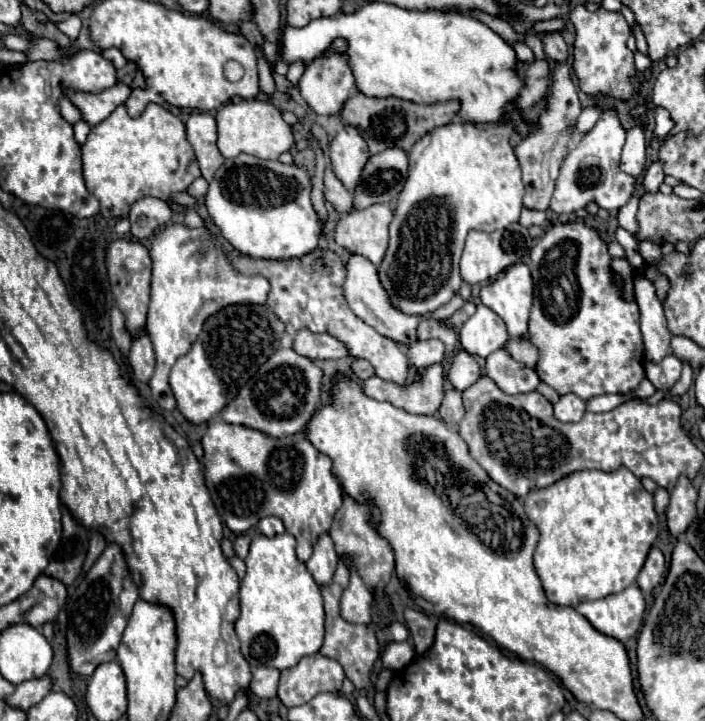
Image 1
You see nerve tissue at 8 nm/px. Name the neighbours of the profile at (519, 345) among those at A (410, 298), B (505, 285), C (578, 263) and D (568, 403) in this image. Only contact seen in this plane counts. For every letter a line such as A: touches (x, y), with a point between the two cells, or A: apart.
A: apart
B: touches (518, 337)
C: touches (536, 347)
D: apart

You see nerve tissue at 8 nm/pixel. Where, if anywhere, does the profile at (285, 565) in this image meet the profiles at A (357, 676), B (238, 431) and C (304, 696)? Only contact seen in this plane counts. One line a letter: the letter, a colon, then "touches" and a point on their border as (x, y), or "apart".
A: touches (323, 619)
B: touches (295, 546)
C: touches (299, 661)

